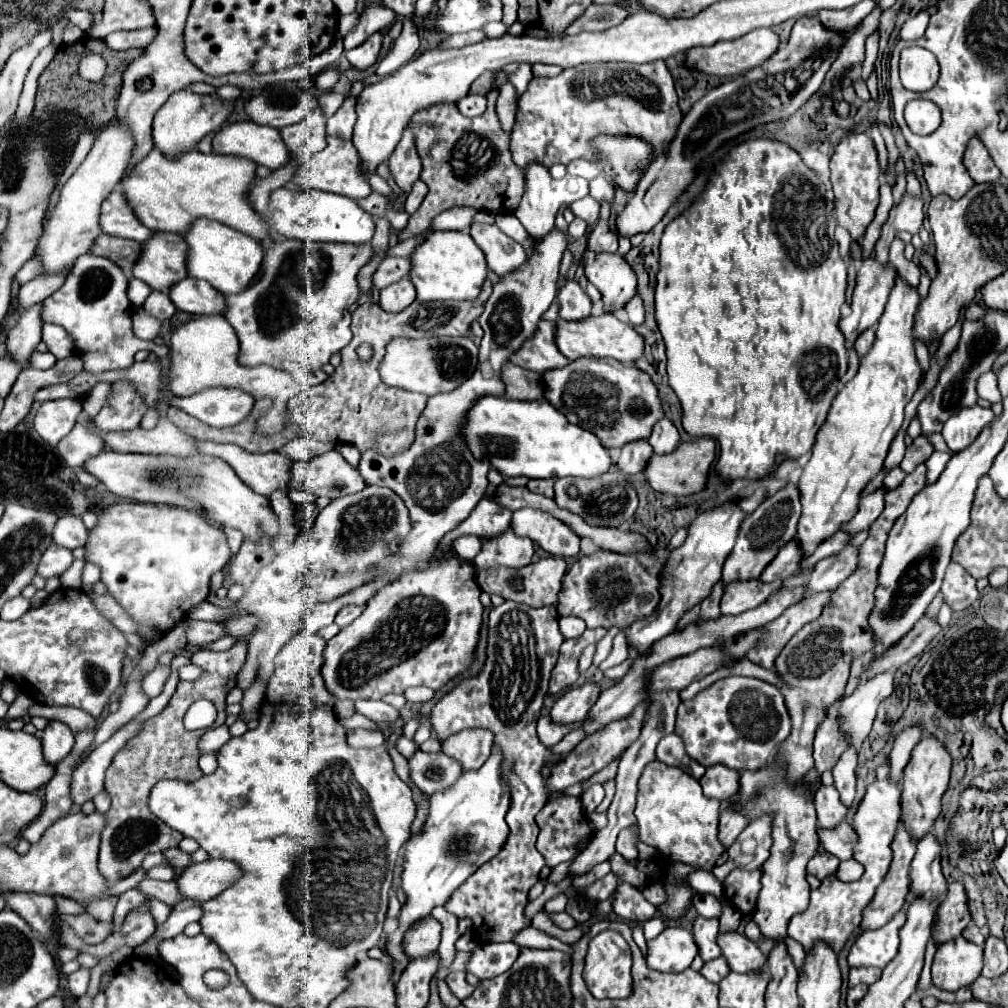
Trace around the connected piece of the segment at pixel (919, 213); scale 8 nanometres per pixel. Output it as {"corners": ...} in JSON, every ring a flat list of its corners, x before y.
{"corners":[[909,195,903,197,899,205,895,205,889,213,887,221,882,226,879,241,877,241,877,261,883,266,889,265,889,245,899,231,909,231,917,235,923,227,923,199,913,199]]}

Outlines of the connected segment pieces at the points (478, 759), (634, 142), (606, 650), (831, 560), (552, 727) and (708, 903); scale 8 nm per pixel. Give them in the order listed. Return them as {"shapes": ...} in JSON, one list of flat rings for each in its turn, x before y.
{"shapes":[[[467,729,461,733,455,733,453,737,447,737,441,743,443,753,451,755,463,765,463,771,481,767,493,747,493,733,489,729]],[[595,137,591,141,591,145,597,149,597,157,593,161,585,161,585,159,571,161,567,165,567,173,585,177,587,181,591,181,599,175,613,177,615,185,621,185,621,189,629,189,629,193,633,193,635,185,641,179,637,169,649,167,649,145,645,145,645,141,641,141,641,137]],[[611,627,611,629,607,631,606,635,597,645,596,652,593,657,593,665,599,666,600,663,606,659,612,649,613,639,619,632,620,629,617,629,617,627]],[[847,545,839,555,827,557,815,565,815,571,811,573,807,581,807,593,819,593,819,591,833,591,853,569,857,569,857,549,853,545]],[[541,715,539,717,539,723,537,723,537,733,539,733,539,739,543,741,545,747,553,747,557,745,569,731,573,729,579,729,581,725,585,725,585,721,589,721,589,715,581,721,575,721,575,725,555,725,555,721,549,717,549,715]],[[697,893,693,897,693,907,697,909,697,913,705,919,719,919,721,913,723,913,723,907,721,903,713,897,713,895,701,895]]]}

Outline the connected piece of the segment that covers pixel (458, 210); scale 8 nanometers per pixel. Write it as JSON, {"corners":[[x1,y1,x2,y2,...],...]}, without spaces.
{"corners":[[461,205,461,207,451,207,449,211,444,211,437,215,431,224,430,232,437,230,465,230,469,229,473,217,479,211,475,207,469,205]]}

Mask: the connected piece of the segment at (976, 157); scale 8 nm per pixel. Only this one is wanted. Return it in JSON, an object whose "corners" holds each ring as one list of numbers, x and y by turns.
{"corners":[[973,137,973,141,969,141,969,145,965,149,963,165,965,165,967,173,971,173,971,177,975,179,975,183,993,181,993,179,997,179,1001,175,999,169,993,165,993,161,991,161,985,145,981,145,979,137]]}

